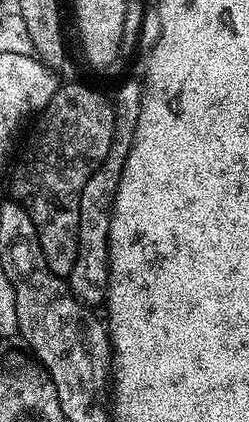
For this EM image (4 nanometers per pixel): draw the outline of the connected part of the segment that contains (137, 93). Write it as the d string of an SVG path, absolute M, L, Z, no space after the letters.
M124 82L116 90L114 97L114 113L116 123L112 133L112 147L103 164L82 188L78 199L78 217L76 228L80 239L80 247L74 260L74 268L68 273L66 285L74 297L85 307L105 305L108 297L108 281L110 280L110 264L108 263L108 233L112 219L112 201L116 199L116 189L122 176L122 168L128 159L128 153L134 140L134 132L138 124L138 112L142 108L144 95L141 83Z

